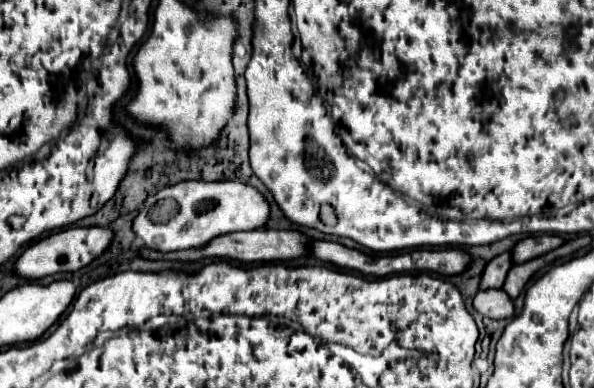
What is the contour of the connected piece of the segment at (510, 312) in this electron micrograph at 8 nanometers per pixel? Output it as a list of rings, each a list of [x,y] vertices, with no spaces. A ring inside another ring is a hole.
[[[502,289],[478,291],[478,295],[474,297],[474,309],[490,319],[514,317],[514,303]]]

